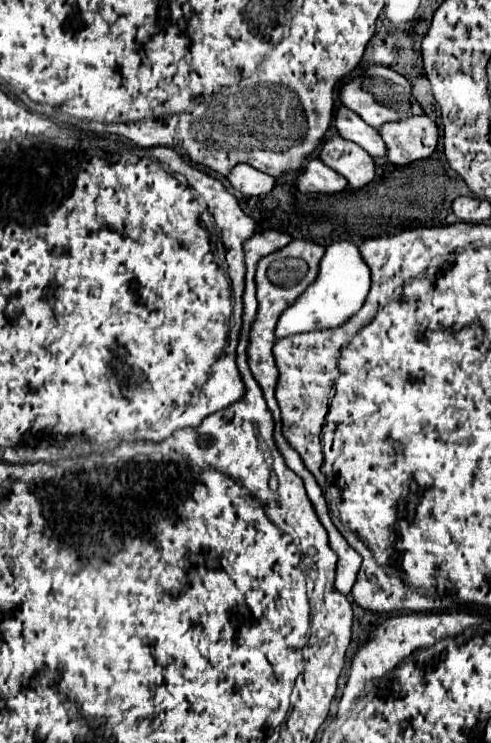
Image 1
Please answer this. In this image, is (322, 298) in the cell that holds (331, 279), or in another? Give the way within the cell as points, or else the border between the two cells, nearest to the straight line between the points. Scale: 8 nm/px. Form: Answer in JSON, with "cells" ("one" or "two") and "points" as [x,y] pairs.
{"cells":"one","points":[[321,288]]}

